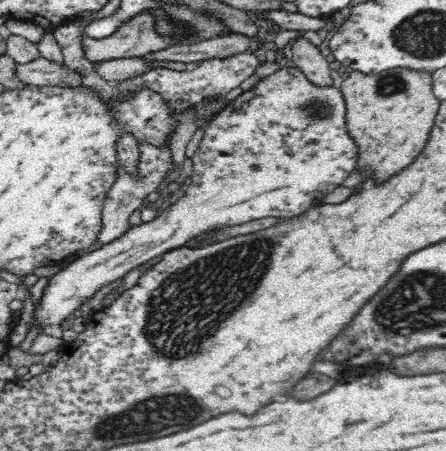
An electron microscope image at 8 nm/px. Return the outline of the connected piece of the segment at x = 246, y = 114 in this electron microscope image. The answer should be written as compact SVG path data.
M284 67L273 73L273 75L261 78L254 87L244 91L237 98L226 103L224 108L207 124L199 147L192 156L191 184L190 186L187 186L184 196L166 207L161 213L158 213L154 219L142 222L139 225L131 226L121 237L119 237L119 239L115 239L115 241L108 243L103 247L90 251L86 255L77 257L70 264L67 264L61 268L59 272L55 273L51 279L48 279L47 284L42 289L39 302L37 305L34 305L31 322L28 324L30 327L29 329L31 331L36 329L39 335L49 335L49 338L60 339L64 332L62 323L69 318L69 315L72 313L74 314L79 307L85 305L92 297L95 297L95 294L99 293L100 289L107 287L107 285L113 283L113 281L117 281L117 279L123 277L123 275L128 271L131 271L134 267L152 261L153 258L164 255L165 253L168 253L169 250L183 247L189 241L192 241L201 235L204 236L206 233L215 231L218 228L247 223L251 220L264 217L293 218L296 215L307 211L310 207L320 203L323 197L328 193L331 193L335 187L339 187L339 185L341 185L343 181L357 169L357 159L359 159L359 146L357 145L357 142L355 142L355 139L351 138L351 134L349 134L349 130L347 130L345 98L343 97L341 88L335 87L333 84L319 86L309 80L309 78L307 78L307 76L297 67Z

